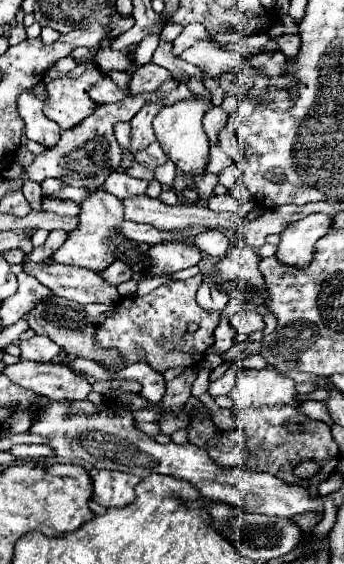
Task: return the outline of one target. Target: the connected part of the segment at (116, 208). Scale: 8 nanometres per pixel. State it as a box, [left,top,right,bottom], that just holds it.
[51,189,127,273]

